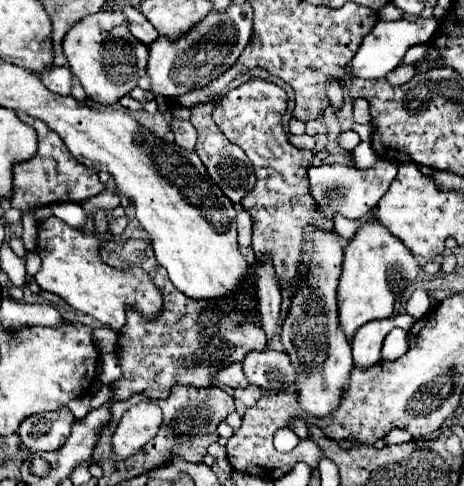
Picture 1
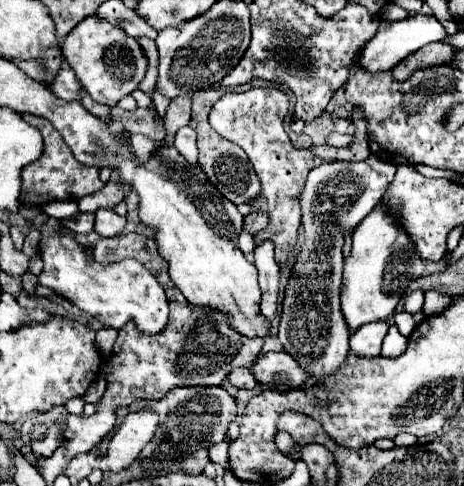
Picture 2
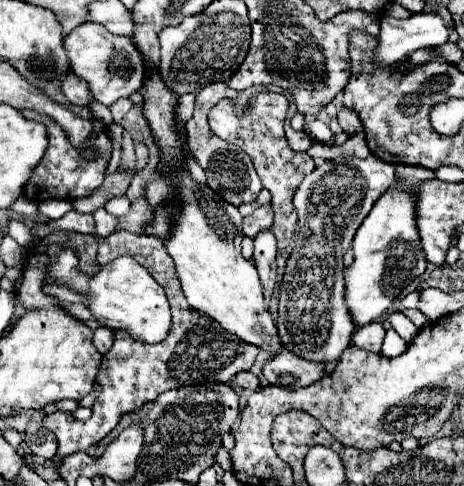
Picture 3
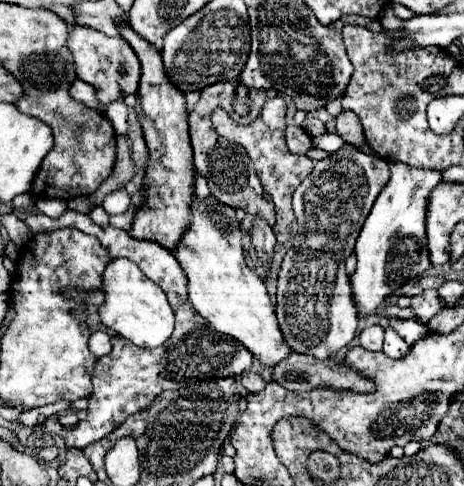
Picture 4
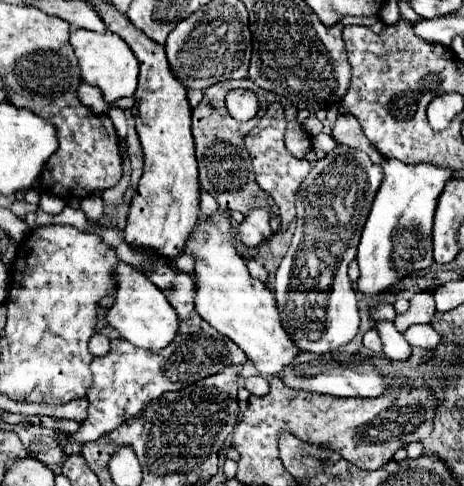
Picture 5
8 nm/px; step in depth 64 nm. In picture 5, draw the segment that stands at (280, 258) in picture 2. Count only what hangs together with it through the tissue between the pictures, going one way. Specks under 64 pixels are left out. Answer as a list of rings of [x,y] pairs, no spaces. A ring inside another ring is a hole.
[[[278,102],[270,104],[264,118],[260,120],[260,124],[246,136],[246,150],[250,152],[252,164],[254,164],[254,174],[256,174],[256,182],[258,186],[268,192],[274,202],[280,208],[280,218],[282,218],[282,230],[288,228],[288,224],[294,220],[296,214],[296,192],[300,188],[300,184],[304,182],[306,174],[310,172],[310,162],[308,160],[298,160],[294,158],[286,146],[284,146],[284,130],[286,130],[286,120],[284,120],[284,110]]]

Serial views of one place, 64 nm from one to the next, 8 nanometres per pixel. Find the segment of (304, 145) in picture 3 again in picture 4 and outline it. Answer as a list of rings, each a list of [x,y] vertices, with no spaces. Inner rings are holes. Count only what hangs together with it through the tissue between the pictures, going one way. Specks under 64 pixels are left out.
[[[292,100],[288,104],[288,128],[286,128],[286,142],[288,142],[288,150],[292,154],[306,154],[312,148],[312,138],[306,134],[306,130],[302,130],[300,126],[294,124],[294,112],[296,108],[292,106]]]

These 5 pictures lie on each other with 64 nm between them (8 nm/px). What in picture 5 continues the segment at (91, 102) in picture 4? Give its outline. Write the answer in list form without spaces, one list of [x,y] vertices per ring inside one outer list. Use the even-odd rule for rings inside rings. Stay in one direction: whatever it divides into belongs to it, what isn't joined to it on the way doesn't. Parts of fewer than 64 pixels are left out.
[[[82,82],[80,84],[80,90],[78,90],[78,96],[80,96],[80,102],[84,106],[88,106],[92,112],[106,114],[110,110],[110,104],[104,100],[100,88],[96,88],[96,86],[90,86],[90,84]]]

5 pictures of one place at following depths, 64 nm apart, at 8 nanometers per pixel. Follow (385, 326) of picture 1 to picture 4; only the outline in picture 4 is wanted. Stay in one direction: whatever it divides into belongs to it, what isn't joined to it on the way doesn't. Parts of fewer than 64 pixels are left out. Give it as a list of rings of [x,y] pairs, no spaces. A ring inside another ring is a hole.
[[[378,324],[370,326],[370,328],[364,328],[360,332],[360,344],[366,350],[372,350],[372,352],[382,350],[382,340],[384,340],[384,328],[378,326]]]

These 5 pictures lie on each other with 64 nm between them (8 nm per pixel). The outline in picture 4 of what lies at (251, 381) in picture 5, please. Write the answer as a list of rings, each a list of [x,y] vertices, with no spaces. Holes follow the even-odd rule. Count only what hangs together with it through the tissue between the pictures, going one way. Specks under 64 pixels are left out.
[[[242,374],[242,386],[248,390],[248,392],[260,392],[264,390],[266,382],[258,376],[258,374]]]

